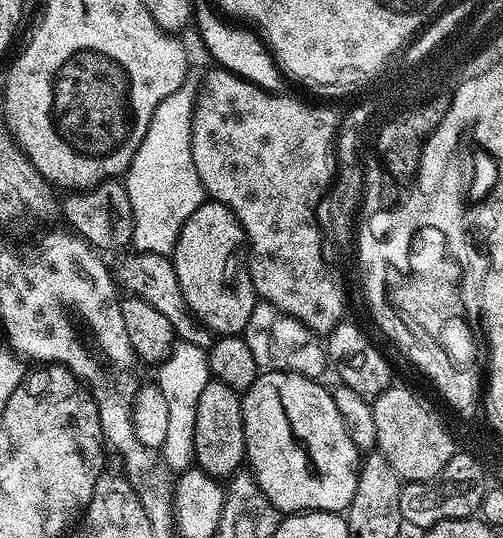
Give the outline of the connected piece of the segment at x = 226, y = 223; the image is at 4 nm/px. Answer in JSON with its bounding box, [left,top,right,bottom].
[172,201,256,337]

